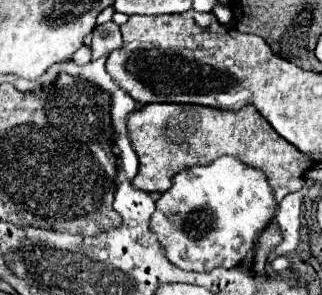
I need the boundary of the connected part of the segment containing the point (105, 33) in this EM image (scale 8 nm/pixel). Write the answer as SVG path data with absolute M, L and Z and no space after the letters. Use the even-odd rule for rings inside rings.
M106 22L102 26L96 26L92 32L92 60L98 60L100 56L108 56L110 52L118 50L122 46L120 28L114 22Z

